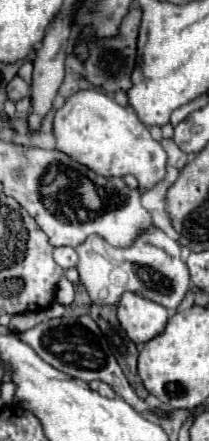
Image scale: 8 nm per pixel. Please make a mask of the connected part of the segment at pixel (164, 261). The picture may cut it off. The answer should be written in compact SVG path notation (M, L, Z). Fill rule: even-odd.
M160 228L142 234L132 248L114 248L100 236L88 236L78 248L78 274L90 300L98 306L116 304L122 292L130 290L164 308L178 308L190 286L186 262L180 258L180 244L168 238Z

